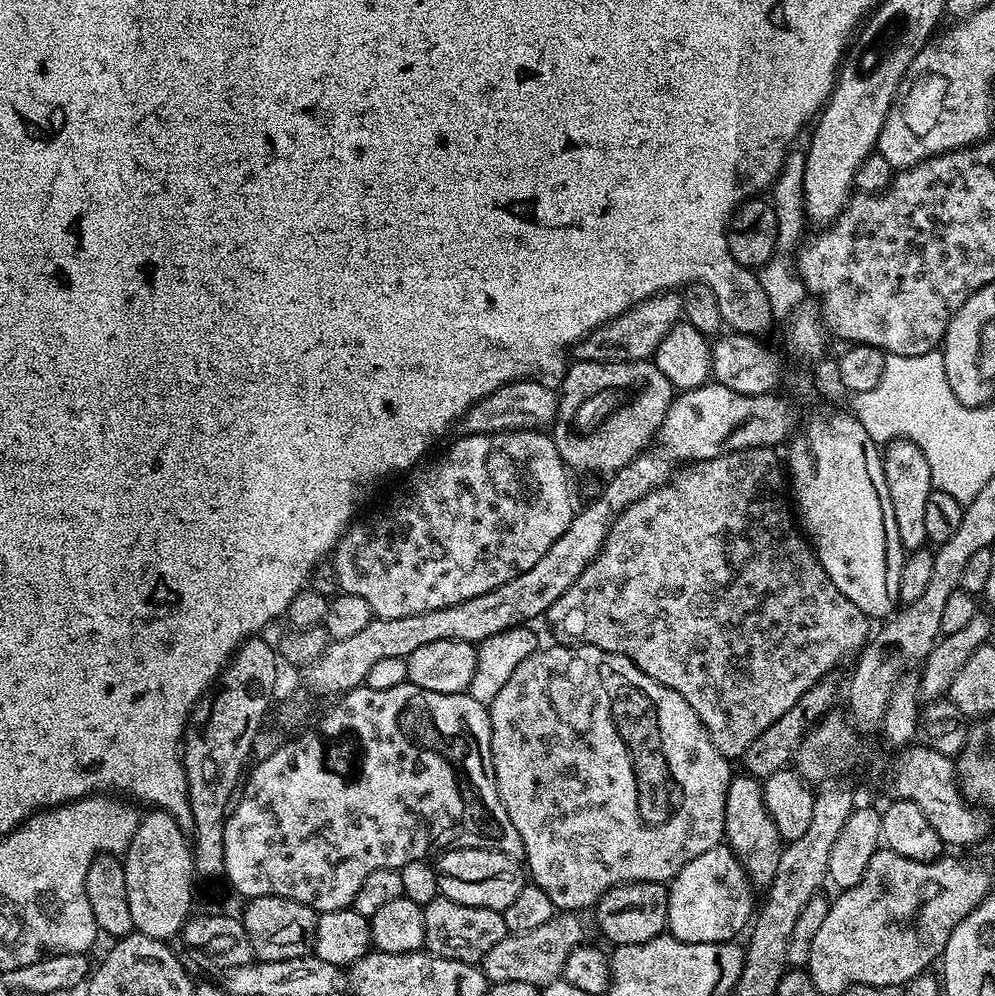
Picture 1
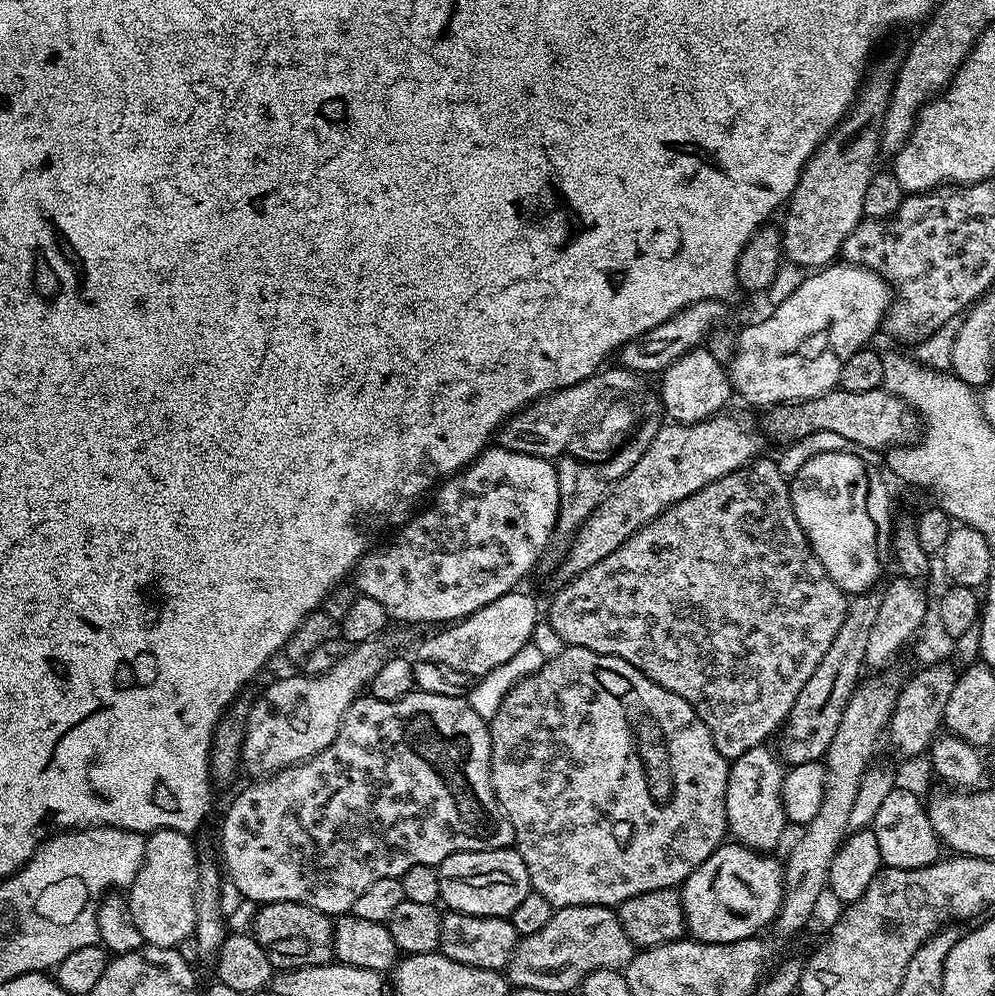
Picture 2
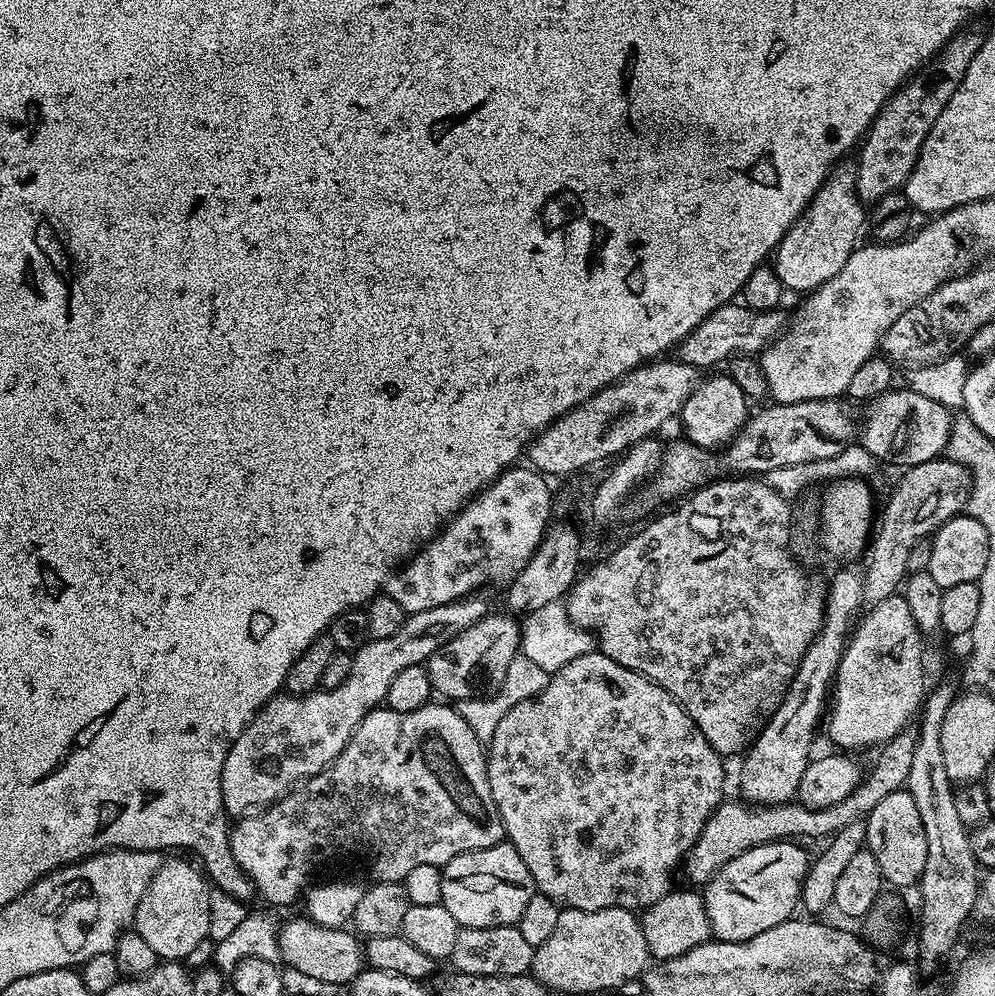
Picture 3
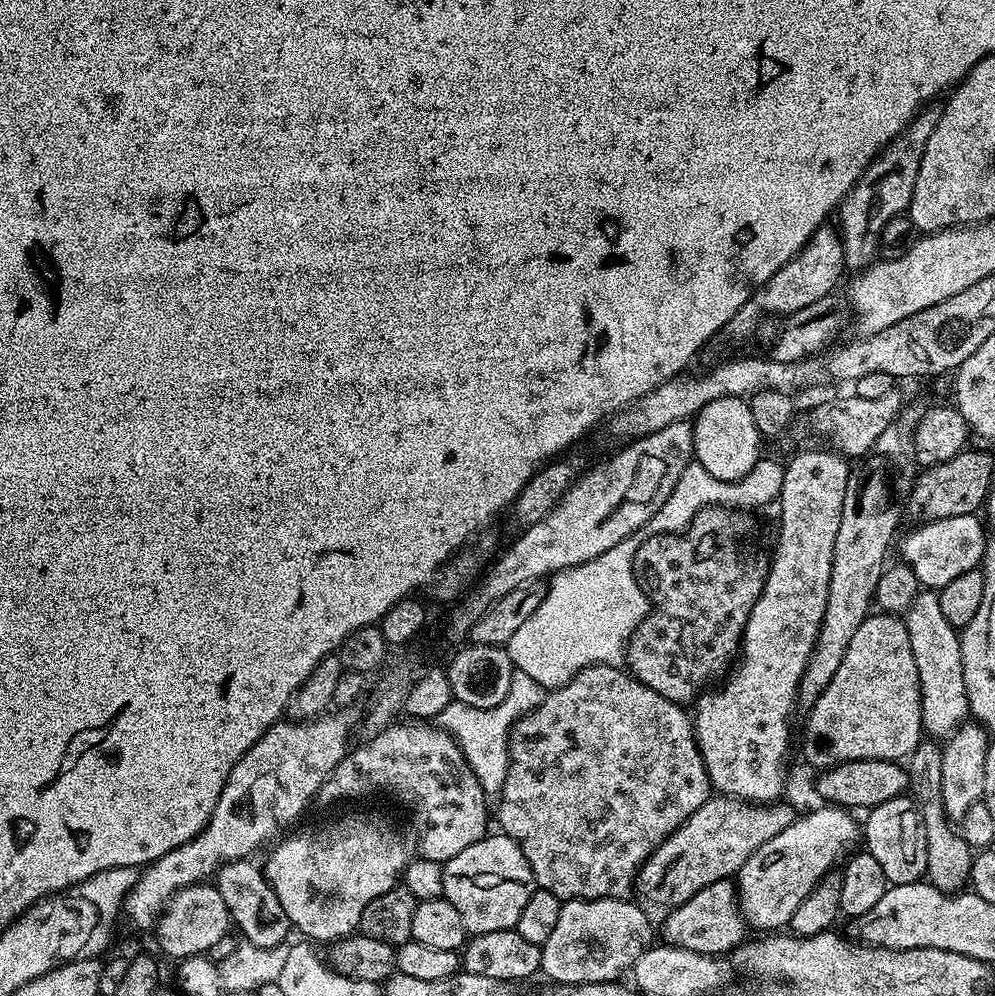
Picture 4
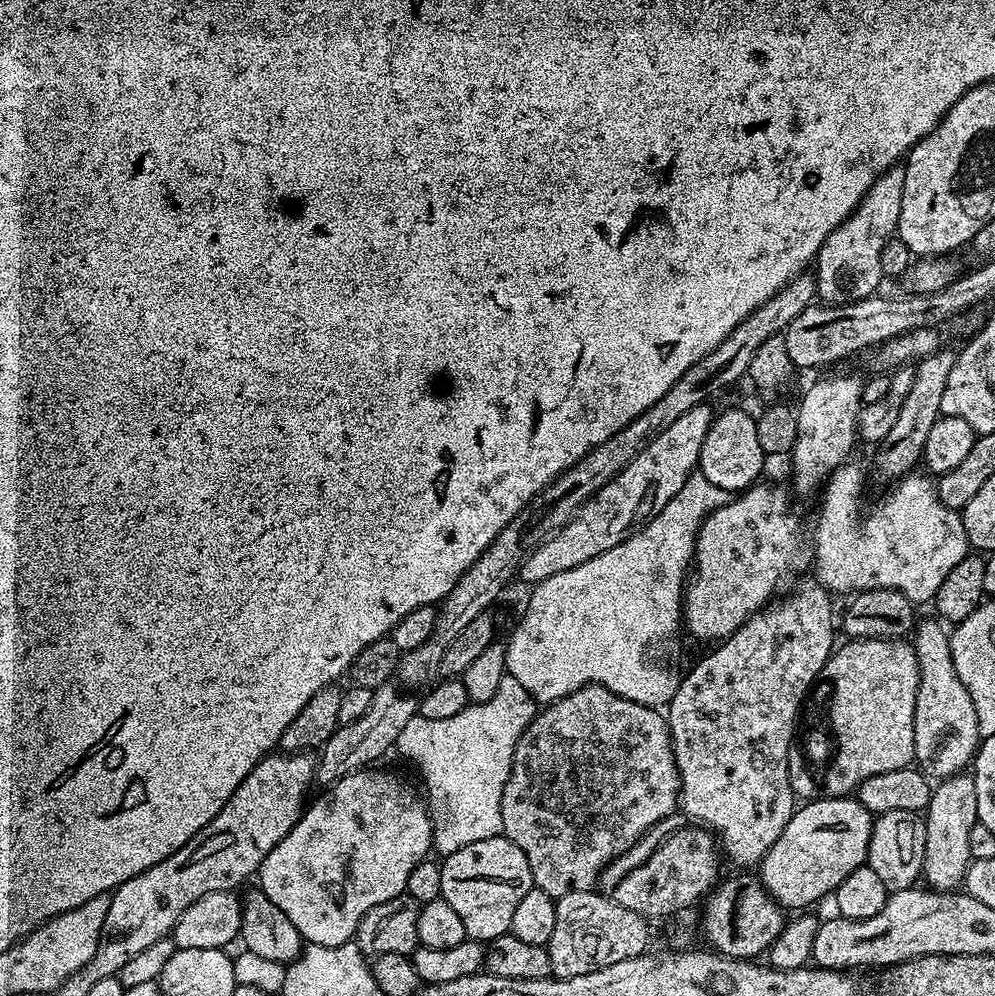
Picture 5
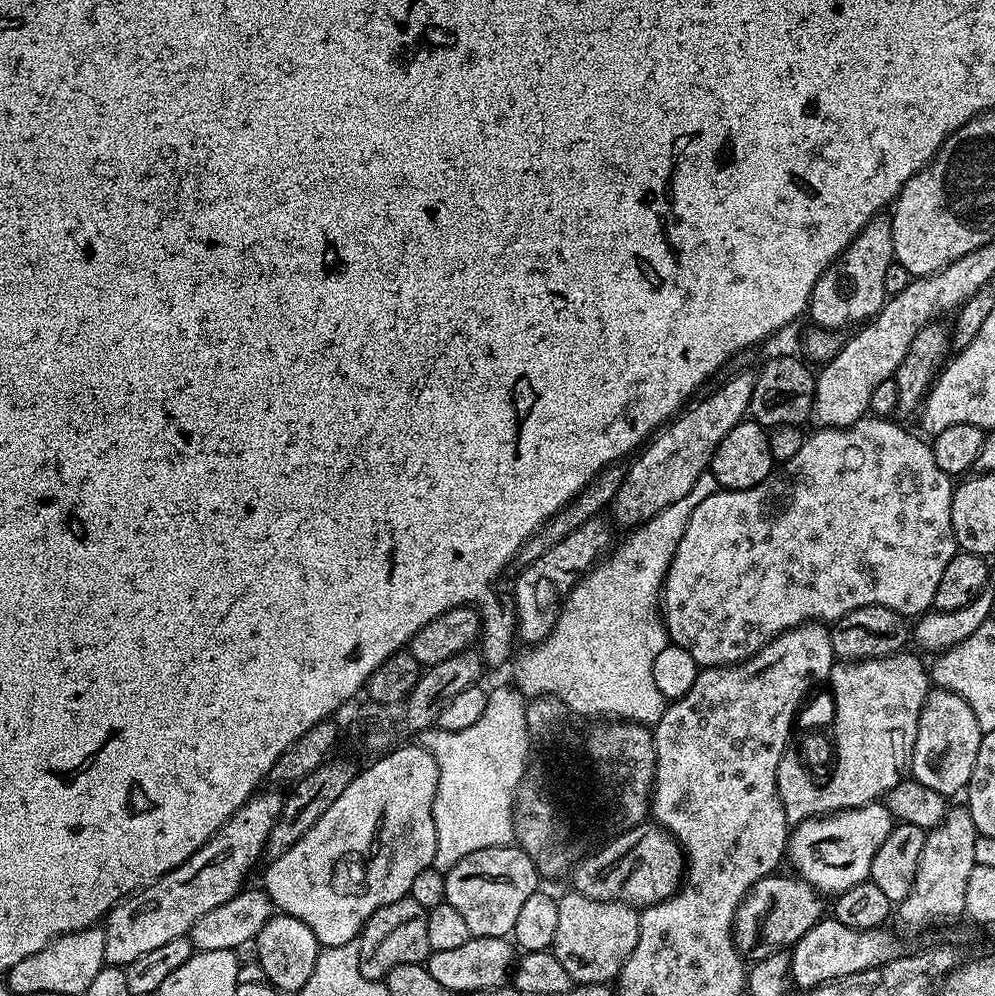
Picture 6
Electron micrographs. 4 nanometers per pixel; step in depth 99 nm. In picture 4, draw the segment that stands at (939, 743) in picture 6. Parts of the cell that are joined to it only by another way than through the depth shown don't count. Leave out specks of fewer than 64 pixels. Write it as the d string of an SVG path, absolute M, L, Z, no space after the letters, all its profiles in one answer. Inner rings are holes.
M922 590L902 616L906 634L910 634L910 650L914 650L914 666L918 666L920 683L920 723L933 741L944 742L969 719L966 678L962 674L960 632L946 622L939 595Z

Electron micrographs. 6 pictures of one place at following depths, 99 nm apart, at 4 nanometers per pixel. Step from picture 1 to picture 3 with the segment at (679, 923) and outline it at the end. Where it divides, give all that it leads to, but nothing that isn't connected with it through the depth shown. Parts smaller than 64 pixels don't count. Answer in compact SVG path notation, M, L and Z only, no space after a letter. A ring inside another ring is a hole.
M772 840L738 854L717 870L702 888L712 936L716 940L742 942L793 919L792 911L798 908L800 887L810 863L804 848L807 847L800 842Z

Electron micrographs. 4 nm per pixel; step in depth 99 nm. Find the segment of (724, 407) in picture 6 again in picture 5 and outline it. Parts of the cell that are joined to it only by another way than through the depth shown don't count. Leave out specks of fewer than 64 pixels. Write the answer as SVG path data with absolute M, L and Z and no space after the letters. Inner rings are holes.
M711 403L694 406L694 410L686 410L674 426L662 430L662 434L658 434L658 438L654 438L642 454L635 456L610 483L584 504L570 523L532 551L520 567L519 579L524 579L528 586L535 586L554 574L562 574L562 570L574 570L574 566L582 566L582 562L590 562L590 558L606 554L610 546L626 542L626 538L657 516L666 502L670 502L670 498L674 498L674 494L678 494L678 490L682 490L684 483L697 471L702 442L708 440L708 431L714 423L712 407Z

